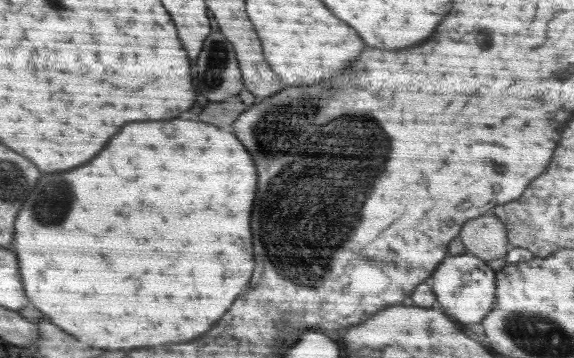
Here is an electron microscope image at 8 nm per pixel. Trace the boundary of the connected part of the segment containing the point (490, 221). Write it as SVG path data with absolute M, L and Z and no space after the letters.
M494 213L477 217L461 229L461 241L470 254L482 260L505 259L510 250L507 228Z

